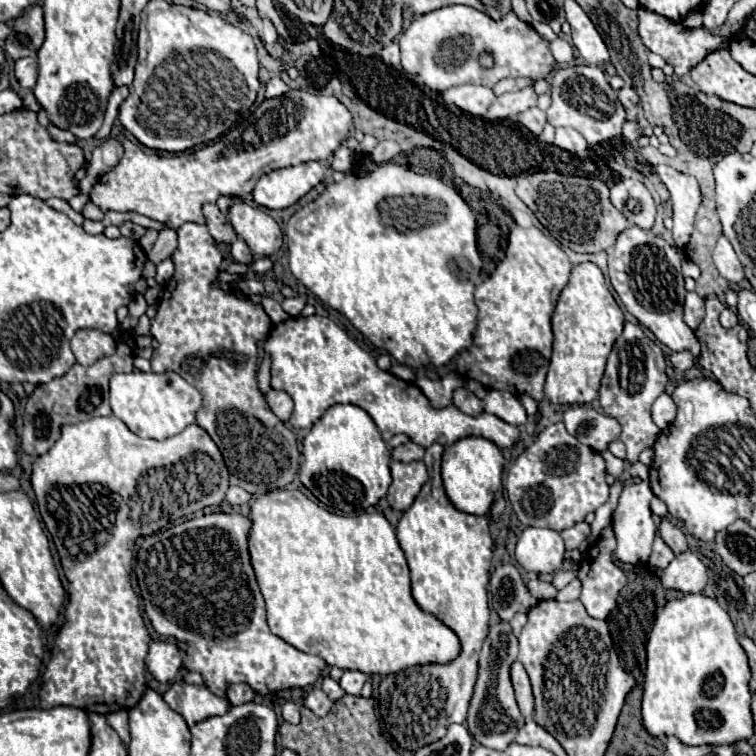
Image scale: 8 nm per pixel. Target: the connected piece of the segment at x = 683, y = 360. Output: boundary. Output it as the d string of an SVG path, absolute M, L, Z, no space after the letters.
M688 349L686 351L680 351L680 353L672 353L670 355L670 361L680 371L686 371L686 369L690 369L694 365L694 357L692 357L692 353Z

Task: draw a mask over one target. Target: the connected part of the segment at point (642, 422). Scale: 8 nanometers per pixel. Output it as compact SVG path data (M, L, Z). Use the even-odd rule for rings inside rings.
M624 323L624 333L616 339L612 355L608 357L602 387L600 387L600 405L606 415L612 415L622 425L620 441L628 449L628 461L636 463L638 455L652 447L660 429L650 417L650 407L658 395L664 393L668 377L666 377L666 359L662 349L646 337L640 325ZM614 349L618 349L618 361L614 367Z

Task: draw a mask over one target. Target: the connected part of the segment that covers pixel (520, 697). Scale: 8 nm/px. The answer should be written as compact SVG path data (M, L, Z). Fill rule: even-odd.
M514 661L514 663L512 663L510 679L512 679L512 685L514 685L514 693L516 693L518 707L520 707L522 715L530 719L530 717L534 715L534 697L532 697L530 679L528 679L524 667L520 665L520 661Z

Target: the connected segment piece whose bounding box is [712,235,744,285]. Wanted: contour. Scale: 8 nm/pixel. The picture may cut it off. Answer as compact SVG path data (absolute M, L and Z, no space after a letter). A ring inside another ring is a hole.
M724 235L718 239L712 257L714 257L714 265L716 265L718 273L726 281L730 281L732 285L738 285L740 281L744 281L744 269L742 269L740 261L738 261L738 257L736 257L730 241Z

